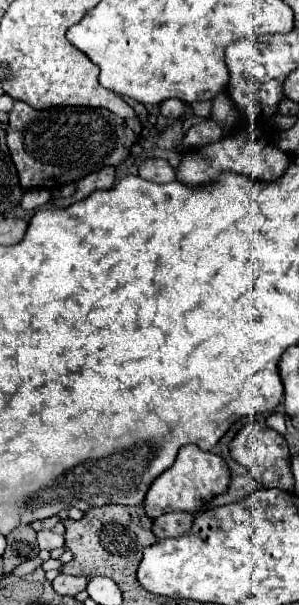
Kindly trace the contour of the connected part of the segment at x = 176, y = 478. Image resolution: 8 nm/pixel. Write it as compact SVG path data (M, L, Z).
M187 445L177 455L177 461L165 473L161 473L161 477L157 477L157 481L153 481L149 493L143 501L145 513L149 517L159 517L159 515L169 513L169 511L197 513L205 501L213 499L215 495L227 493L229 479L231 479L229 467L219 455L207 453L195 445Z

